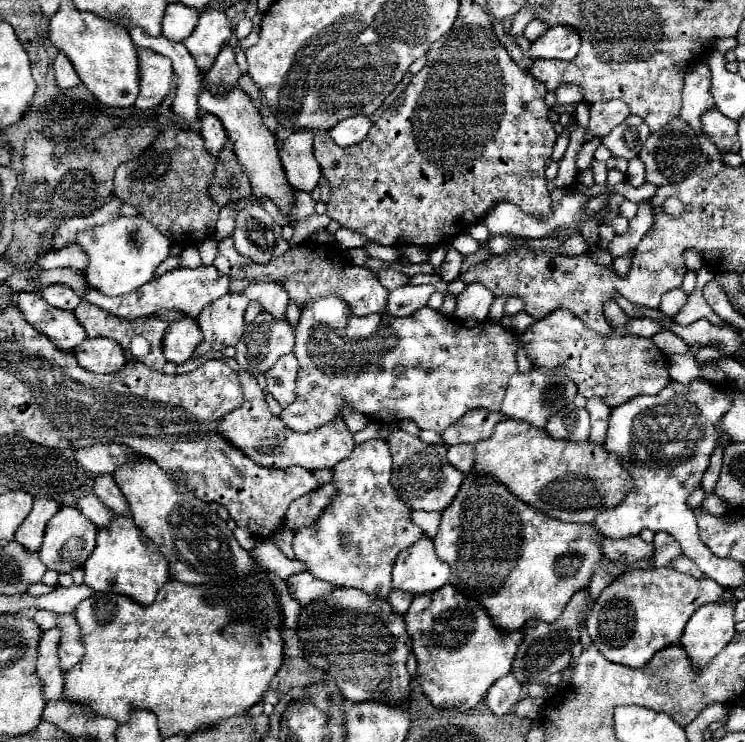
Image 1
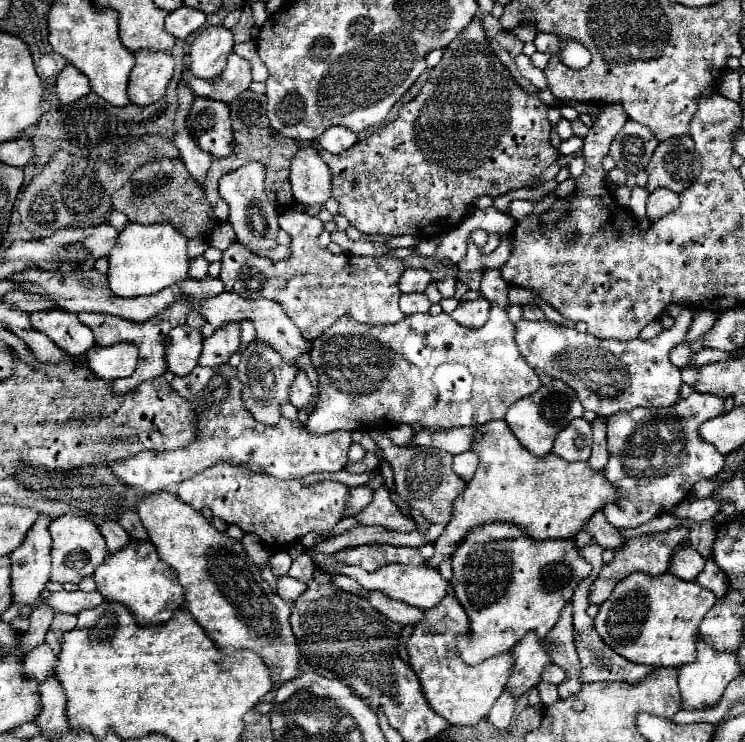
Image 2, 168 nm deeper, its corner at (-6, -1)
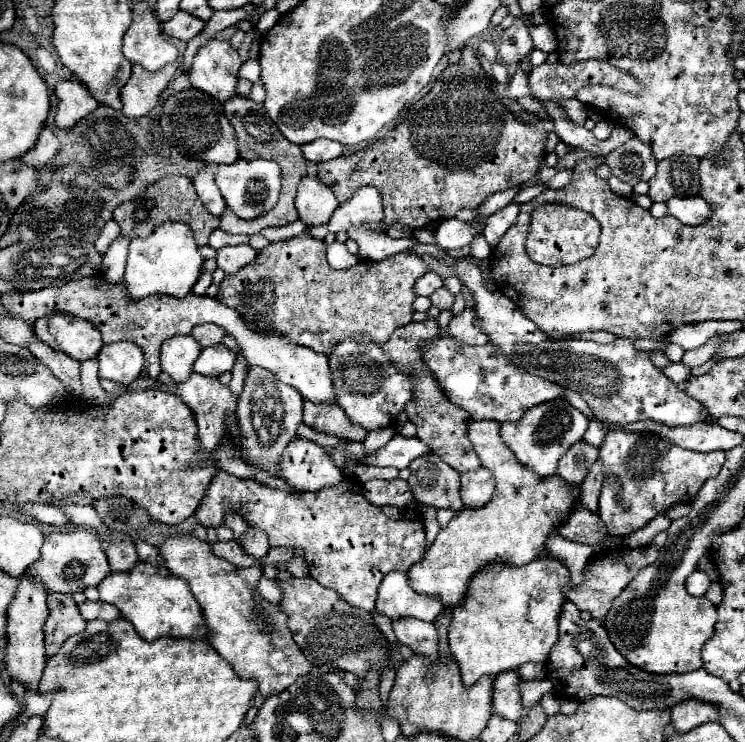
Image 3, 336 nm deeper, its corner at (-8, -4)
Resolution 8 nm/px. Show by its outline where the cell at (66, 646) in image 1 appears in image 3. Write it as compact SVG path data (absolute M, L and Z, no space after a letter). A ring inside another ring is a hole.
M60 593L48 595L48 619L44 623L48 657L56 655L56 651L66 639L80 633L85 627L86 621L82 619L72 595L60 595Z

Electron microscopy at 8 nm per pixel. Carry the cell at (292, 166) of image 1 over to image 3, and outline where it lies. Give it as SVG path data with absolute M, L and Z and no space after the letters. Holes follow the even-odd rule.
M304 177L300 181L296 193L296 209L302 223L306 223L308 227L324 225L330 221L336 207L336 197L332 195L332 191L328 191L328 187L324 187L324 183L320 183L320 179Z

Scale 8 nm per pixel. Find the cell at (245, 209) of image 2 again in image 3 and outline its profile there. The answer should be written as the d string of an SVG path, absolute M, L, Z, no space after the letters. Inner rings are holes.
M238 159L232 165L216 167L216 185L220 187L228 209L232 209L240 219L256 219L270 211L280 195L280 167L268 159Z

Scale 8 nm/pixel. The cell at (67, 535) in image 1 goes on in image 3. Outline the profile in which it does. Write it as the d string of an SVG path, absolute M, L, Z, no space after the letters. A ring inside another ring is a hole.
M78 527L74 531L62 531L62 533L50 533L44 539L42 545L42 557L28 567L26 571L32 579L40 581L48 593L76 593L84 591L90 585L98 585L108 573L110 565L106 559L106 553L102 549L102 543L98 535L90 529Z

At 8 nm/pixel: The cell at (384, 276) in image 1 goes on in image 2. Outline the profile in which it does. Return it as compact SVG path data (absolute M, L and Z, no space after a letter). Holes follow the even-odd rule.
M406 268L400 276L398 288L400 288L400 292L424 292L428 282L432 282L432 276L428 270Z

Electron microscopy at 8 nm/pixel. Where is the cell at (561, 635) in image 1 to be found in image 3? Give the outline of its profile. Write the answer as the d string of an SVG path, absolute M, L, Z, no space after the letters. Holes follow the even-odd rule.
M506 671L498 675L492 683L492 713L510 721L518 721L522 717L520 693L518 693L518 671Z

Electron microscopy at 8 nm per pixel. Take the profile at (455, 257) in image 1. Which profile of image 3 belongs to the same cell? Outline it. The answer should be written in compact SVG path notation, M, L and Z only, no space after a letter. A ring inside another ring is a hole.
M442 287L442 289L438 289L434 295L430 295L430 301L432 301L432 305L436 305L440 311L446 311L446 309L452 309L454 295L452 295L446 287Z

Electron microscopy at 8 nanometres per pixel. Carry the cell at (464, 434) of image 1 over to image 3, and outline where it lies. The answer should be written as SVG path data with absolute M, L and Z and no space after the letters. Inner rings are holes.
M394 435L384 447L380 447L374 453L366 453L366 457L360 461L364 465L374 465L374 467L396 467L396 469L406 469L410 461L414 461L420 455L430 453L428 445L416 437L402 437Z

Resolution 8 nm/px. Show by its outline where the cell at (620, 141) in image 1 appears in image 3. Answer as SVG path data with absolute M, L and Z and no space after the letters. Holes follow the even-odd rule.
M636 137L614 149L604 157L610 173L624 183L636 185L638 181L650 181L656 175L656 159L652 149L640 143Z

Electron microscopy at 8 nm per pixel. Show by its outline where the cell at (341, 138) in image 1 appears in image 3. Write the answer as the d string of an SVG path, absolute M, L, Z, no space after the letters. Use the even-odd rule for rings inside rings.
M316 139L312 143L302 145L302 155L304 155L306 161L320 163L320 161L330 161L334 157L340 157L342 155L342 149L344 147L340 147L340 143L336 143L336 141Z

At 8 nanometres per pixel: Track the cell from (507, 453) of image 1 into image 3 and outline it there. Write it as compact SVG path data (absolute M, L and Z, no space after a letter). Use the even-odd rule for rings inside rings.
M468 421L468 439L472 441L480 461L496 475L496 499L488 507L476 511L462 509L452 523L440 529L434 543L424 557L406 573L408 583L416 593L438 597L444 609L454 609L464 603L470 579L488 565L526 565L538 557L546 537L556 531L558 523L570 515L570 507L578 501L580 491L572 491L558 475L540 477L532 469L516 463L500 439L500 425L496 421Z

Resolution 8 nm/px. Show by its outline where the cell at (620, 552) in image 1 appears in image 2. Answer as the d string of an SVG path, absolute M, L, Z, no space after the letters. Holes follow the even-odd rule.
M598 512L598 516L592 516L590 524L578 536L572 536L572 540L578 548L598 544L598 546L602 546L606 550L614 550L614 552L622 550L626 544L624 534L620 534L618 528L608 524L608 520L602 512Z

